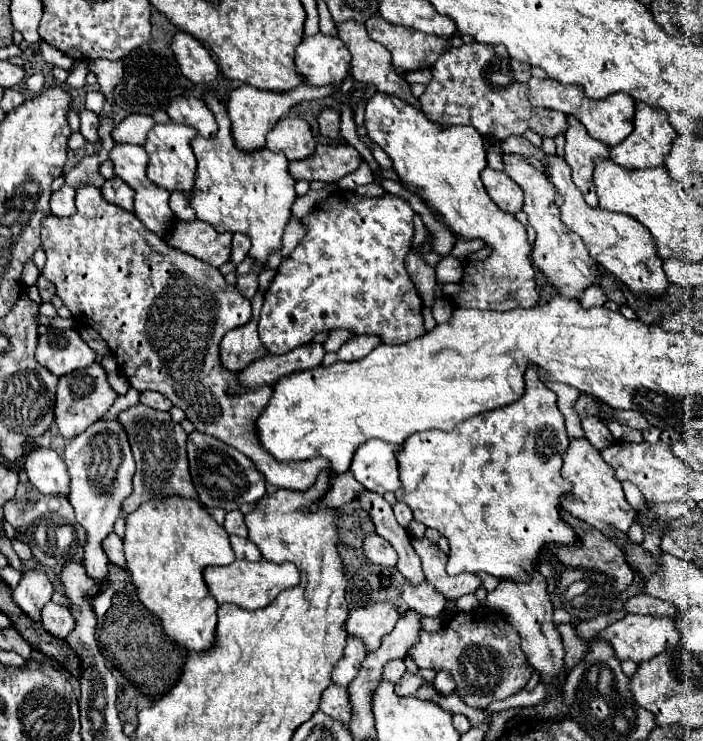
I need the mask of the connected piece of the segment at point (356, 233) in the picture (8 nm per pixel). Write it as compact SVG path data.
M354 191L330 193L320 207L314 207L300 223L306 227L306 235L290 255L290 263L282 263L270 289L264 295L258 333L262 343L274 355L284 355L304 343L320 331L352 329L354 333L380 335L386 345L400 345L424 335L422 301L410 281L404 259L410 253L414 239L414 211L398 195L386 197L362 197Z

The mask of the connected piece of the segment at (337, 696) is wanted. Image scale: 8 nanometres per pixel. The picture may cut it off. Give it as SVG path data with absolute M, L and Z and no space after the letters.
M330 685L320 697L320 709L326 715L330 715L338 721L344 721L348 725L352 719L352 703L350 703L348 689L338 687L338 685Z

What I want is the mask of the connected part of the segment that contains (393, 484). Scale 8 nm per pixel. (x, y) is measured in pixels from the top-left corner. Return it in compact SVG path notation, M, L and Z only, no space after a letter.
M370 439L362 443L352 459L350 471L358 483L366 489L384 495L386 491L398 491L402 487L398 479L398 463L394 453L400 447L384 441Z

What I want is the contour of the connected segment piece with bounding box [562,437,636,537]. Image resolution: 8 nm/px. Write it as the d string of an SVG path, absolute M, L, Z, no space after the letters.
M584 437L570 439L570 445L564 451L562 473L574 485L572 487L572 493L562 499L562 507L568 513L572 513L574 517L586 521L588 525L600 529L606 537L612 537L610 525L616 527L622 533L628 531L628 527L634 523L636 511L628 505L628 501L624 497L624 491L622 491L622 485L616 479L612 467L602 459L600 451L596 447L592 447L592 443L588 439L584 439Z

